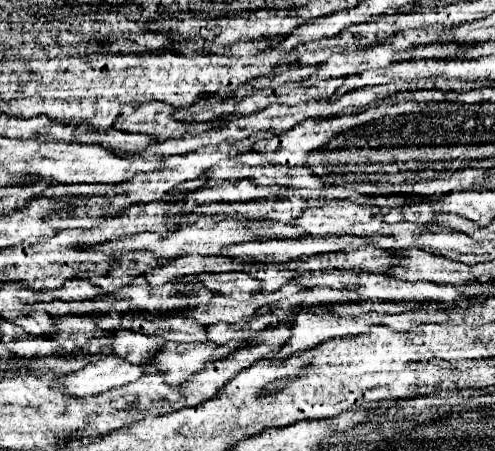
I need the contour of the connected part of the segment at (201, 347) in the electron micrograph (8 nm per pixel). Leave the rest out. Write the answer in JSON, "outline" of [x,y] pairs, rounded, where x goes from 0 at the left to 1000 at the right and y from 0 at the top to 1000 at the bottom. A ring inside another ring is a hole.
{"outline":[[[335,758],[327,763],[327,780],[319,780],[319,789],[311,794],[311,807],[287,807],[287,820],[291,829],[327,825],[333,829],[337,851],[362,854],[388,829],[400,829],[420,803],[444,798],[465,780],[469,780],[465,767],[436,767],[424,758],[388,758],[388,763]]]}

